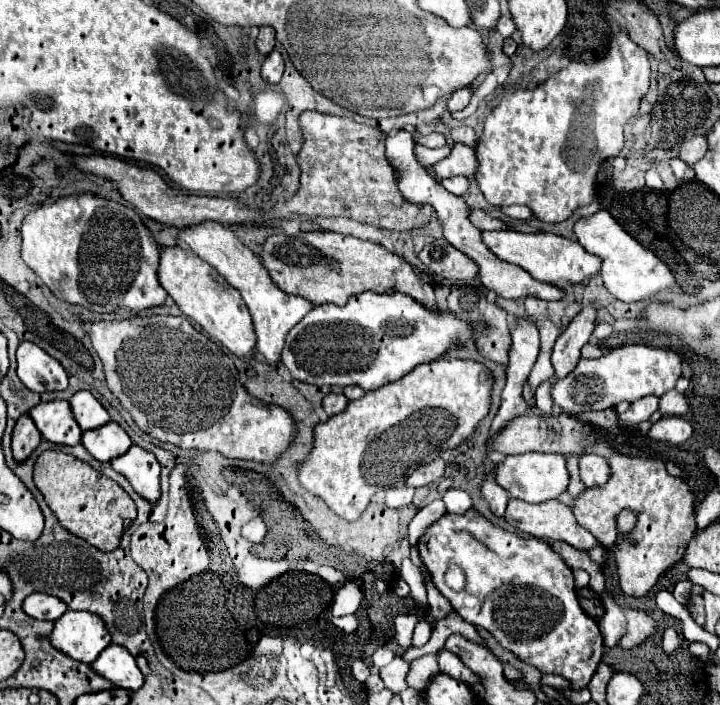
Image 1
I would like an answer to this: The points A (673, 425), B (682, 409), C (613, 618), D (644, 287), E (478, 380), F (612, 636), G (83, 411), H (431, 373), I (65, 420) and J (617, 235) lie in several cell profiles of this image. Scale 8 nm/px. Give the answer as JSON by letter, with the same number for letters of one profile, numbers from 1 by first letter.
{"A":1,"B":2,"C":3,"D":4,"E":5,"F":3,"G":6,"H":5,"I":7,"J":4}

